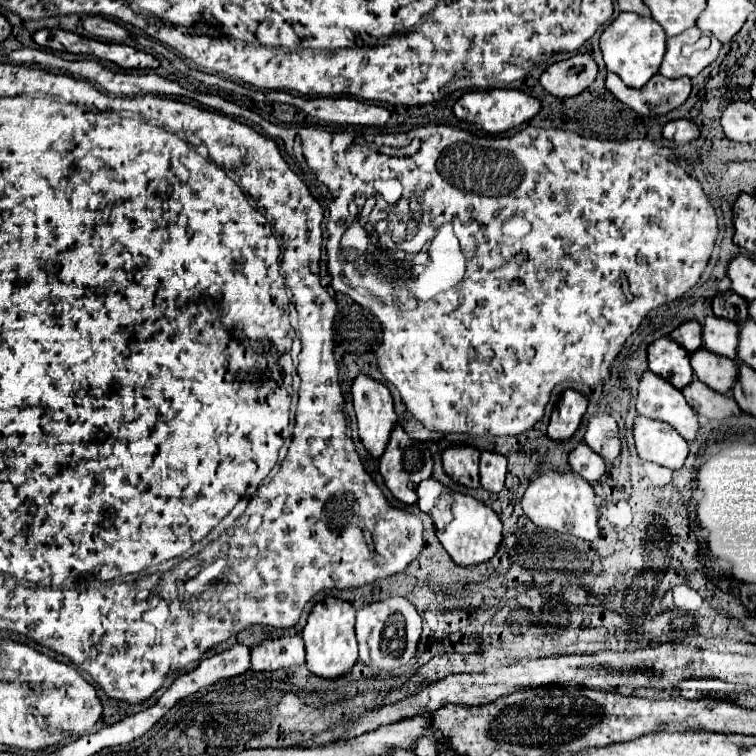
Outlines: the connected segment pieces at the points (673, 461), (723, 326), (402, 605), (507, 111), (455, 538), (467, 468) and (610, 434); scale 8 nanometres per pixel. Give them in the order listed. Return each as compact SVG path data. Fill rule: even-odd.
M636 416L634 420L634 444L642 460L656 462L670 470L676 470L684 464L688 456L688 442L662 420L650 420Z
M706 316L702 326L702 340L706 350L734 360L738 348L738 324L716 316Z
M392 596L382 602L364 604L358 610L358 618L356 618L356 638L360 646L360 660L376 668L378 674L394 672L396 668L408 664L410 658L414 656L420 632L422 632L422 618L408 598Z
M490 90L490 92L468 92L454 104L454 114L460 122L472 124L480 128L486 134L502 134L508 132L524 122L528 122L532 116L536 116L540 110L540 102L524 92L518 90Z
M460 492L454 494L452 514L454 520L444 530L438 530L438 540L444 546L444 550L450 554L450 558L460 566L470 566L490 560L496 554L502 540L502 522L498 514L492 508L488 508L484 502Z
M450 446L442 452L444 470L448 476L452 476L454 482L460 482L470 488L480 486L478 478L478 462L480 462L480 450L474 446Z
M606 412L592 416L586 426L584 442L594 452L598 452L606 462L612 462L620 454L620 438L618 438L616 420Z

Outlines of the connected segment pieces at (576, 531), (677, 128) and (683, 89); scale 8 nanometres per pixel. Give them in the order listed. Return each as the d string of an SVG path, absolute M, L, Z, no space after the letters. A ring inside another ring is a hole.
M550 470L540 474L536 480L532 480L522 496L522 508L524 508L524 514L540 528L572 534L586 542L592 542L600 536L598 512L594 504L594 488L590 486L590 482L582 480L582 476L578 476L572 470L570 472Z
M670 120L662 128L662 136L666 140L672 140L676 144L686 144L690 140L696 140L700 136L700 130L694 122L690 120Z
M608 72L606 88L620 102L634 108L634 112L642 116L658 116L668 114L686 102L690 94L690 78L664 78L662 74L654 74L646 86L636 90L626 86L614 72Z

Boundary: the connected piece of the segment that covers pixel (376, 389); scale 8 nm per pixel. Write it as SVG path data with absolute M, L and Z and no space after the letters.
M358 374L352 384L352 400L360 440L364 442L366 450L378 458L384 452L390 432L398 420L392 394L382 382L370 378L368 374Z

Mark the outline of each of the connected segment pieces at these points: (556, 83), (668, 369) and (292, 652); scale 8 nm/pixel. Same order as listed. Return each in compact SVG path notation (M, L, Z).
M576 54L568 60L556 62L540 76L540 84L546 92L558 98L570 98L584 92L596 78L598 68L590 54Z
M658 338L648 346L648 366L676 388L684 388L694 376L690 354L670 338Z
M282 636L274 640L262 640L250 650L252 670L270 672L280 668L294 668L304 662L302 636Z

